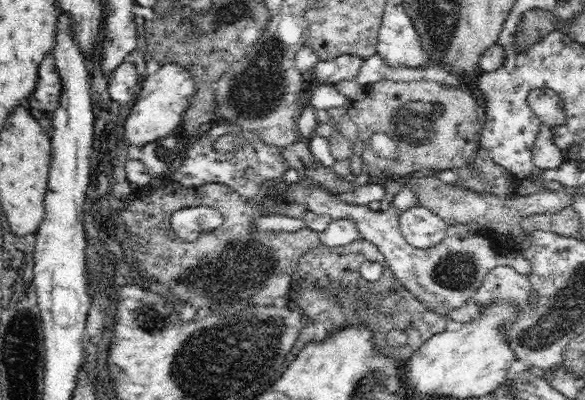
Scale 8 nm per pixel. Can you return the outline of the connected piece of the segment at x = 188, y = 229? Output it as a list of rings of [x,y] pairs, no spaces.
[[[197,205],[173,212],[169,223],[173,232],[181,239],[194,241],[203,232],[218,228],[223,223],[223,216],[218,209]]]

